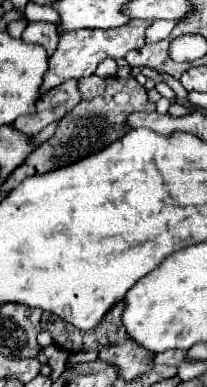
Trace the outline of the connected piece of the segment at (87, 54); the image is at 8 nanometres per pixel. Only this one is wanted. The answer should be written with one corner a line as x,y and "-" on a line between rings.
128,22
124,26
112,30
72,30
70,34
62,34
56,52
48,60
48,72
44,74
44,82
40,94
48,92
50,88
62,84
64,80
78,80
84,76
92,76
96,66
106,58
124,58
132,48
140,48
144,44
144,30
152,24
150,22

